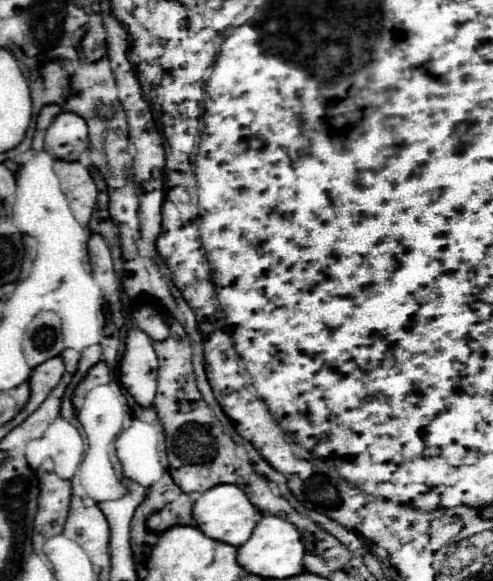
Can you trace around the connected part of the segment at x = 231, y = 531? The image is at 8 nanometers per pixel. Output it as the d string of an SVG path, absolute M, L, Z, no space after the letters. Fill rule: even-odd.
M218 484L218 486L210 488L208 492L204 492L198 498L198 502L194 504L194 520L196 520L198 528L208 538L232 544L236 548L242 546L252 536L252 530L256 528L260 518L262 518L262 512L258 508L254 508L252 502L248 500L248 496L234 484Z

